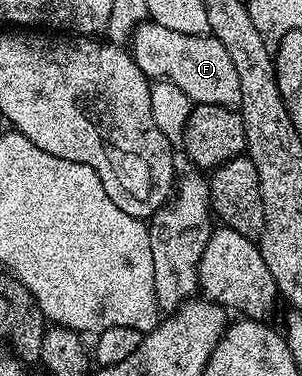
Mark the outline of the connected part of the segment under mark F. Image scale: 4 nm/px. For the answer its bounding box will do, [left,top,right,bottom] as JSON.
[129,23,241,108]

